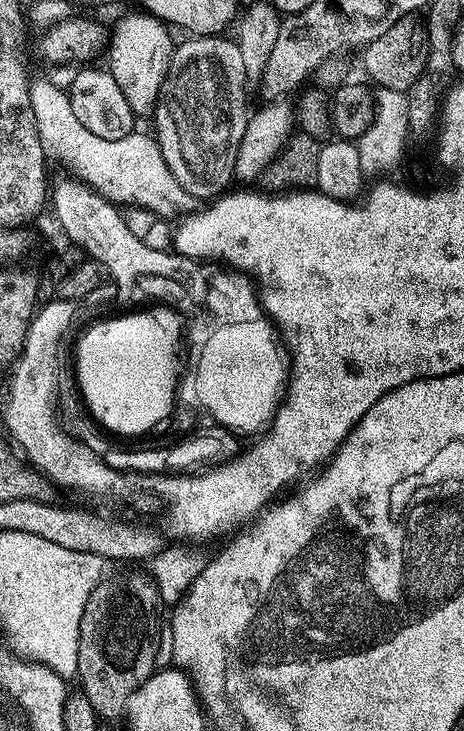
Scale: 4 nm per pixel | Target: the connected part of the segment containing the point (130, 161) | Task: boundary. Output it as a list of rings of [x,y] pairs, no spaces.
[[[44,78],[31,85],[32,105],[35,106],[40,121],[40,139],[44,141],[45,149],[61,152],[65,160],[76,170],[75,175],[84,183],[89,184],[95,191],[117,206],[135,206],[155,212],[157,217],[187,214],[197,207],[198,201],[182,186],[178,186],[178,178],[170,174],[166,166],[166,158],[162,158],[162,150],[157,146],[151,135],[143,136],[140,130],[133,130],[126,138],[111,140],[98,138],[98,134],[90,134],[78,118],[74,118],[72,97],[65,89],[54,86],[51,79]]]

